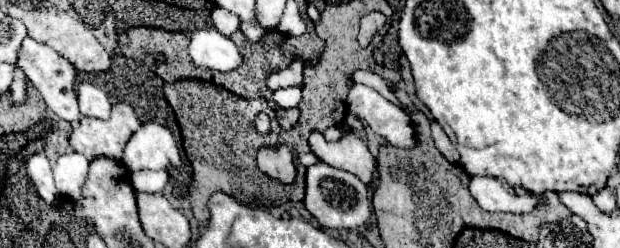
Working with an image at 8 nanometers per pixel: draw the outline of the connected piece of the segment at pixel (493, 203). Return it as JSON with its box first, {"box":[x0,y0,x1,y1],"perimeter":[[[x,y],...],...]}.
{"box":[469,176,539,214],"perimeter":[[[473,176],[469,182],[469,190],[477,204],[489,212],[529,214],[539,204],[539,198],[535,194],[509,194],[493,176]]]}

